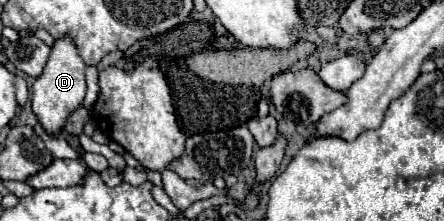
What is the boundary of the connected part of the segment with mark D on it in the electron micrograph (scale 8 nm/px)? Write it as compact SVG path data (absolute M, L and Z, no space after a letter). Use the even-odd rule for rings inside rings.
M61 36L55 40L55 44L51 46L51 56L41 72L39 78L35 78L33 84L33 112L37 116L37 120L43 124L43 128L47 132L57 132L63 128L67 116L81 106L83 98L85 98L85 60L79 56L79 50L73 42L71 36Z

